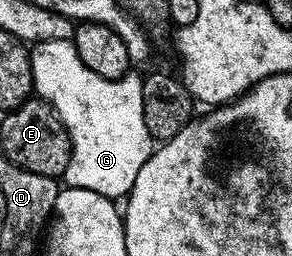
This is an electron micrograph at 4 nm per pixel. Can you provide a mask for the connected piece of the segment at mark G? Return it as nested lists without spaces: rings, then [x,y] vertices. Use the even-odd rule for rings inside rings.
[[[73,40],[38,42],[29,52],[35,94],[50,104],[69,134],[70,157],[63,182],[69,187],[90,189],[113,199],[125,198],[154,148],[154,140],[144,123],[143,78],[134,71],[119,79],[100,77],[80,60]]]

